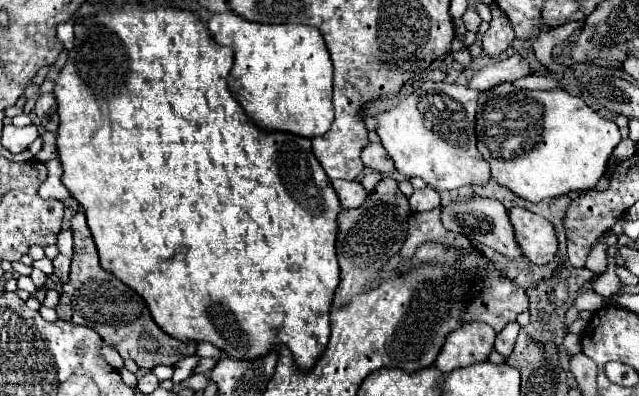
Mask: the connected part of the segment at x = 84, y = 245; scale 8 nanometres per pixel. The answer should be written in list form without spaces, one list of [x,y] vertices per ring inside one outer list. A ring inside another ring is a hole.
[[[79,211],[71,217],[71,231],[75,237],[75,245],[73,245],[75,253],[71,259],[69,281],[63,285],[59,305],[55,307],[59,319],[95,329],[109,347],[113,347],[123,359],[133,359],[141,369],[153,369],[157,365],[175,365],[177,361],[181,361],[189,355],[195,355],[197,343],[191,343],[191,341],[183,343],[183,341],[173,339],[171,335],[163,333],[157,327],[157,323],[153,323],[153,317],[151,317],[145,301],[133,289],[129,289],[115,275],[107,273],[99,265],[97,249],[91,239],[91,231],[87,227],[83,211]],[[141,333],[151,333],[161,343],[161,351],[147,353],[139,343]]]

